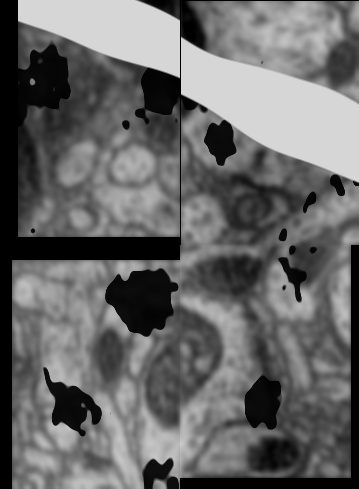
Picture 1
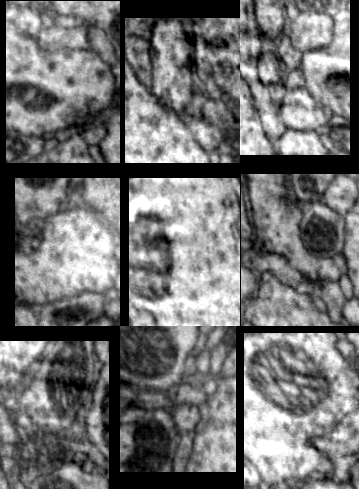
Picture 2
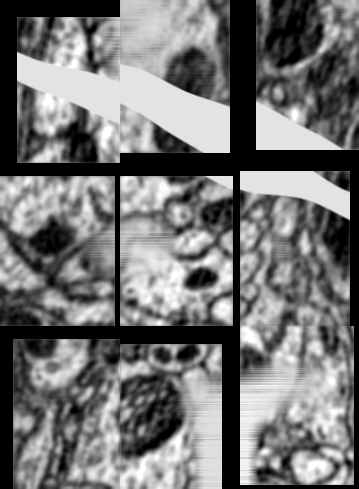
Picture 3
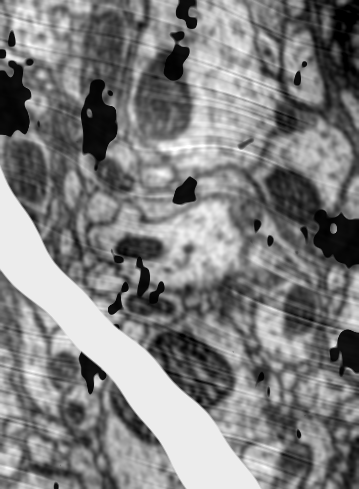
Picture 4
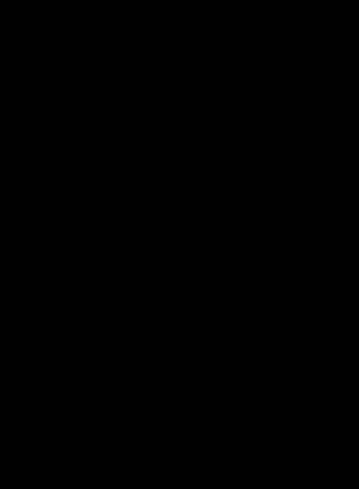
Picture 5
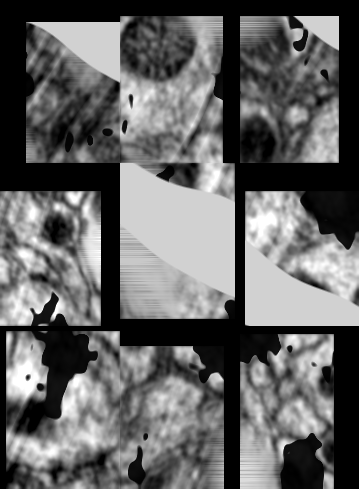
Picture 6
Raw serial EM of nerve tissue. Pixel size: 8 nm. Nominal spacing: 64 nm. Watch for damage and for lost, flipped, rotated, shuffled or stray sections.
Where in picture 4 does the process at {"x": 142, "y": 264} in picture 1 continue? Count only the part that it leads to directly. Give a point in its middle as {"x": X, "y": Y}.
{"x": 104, "y": 278}

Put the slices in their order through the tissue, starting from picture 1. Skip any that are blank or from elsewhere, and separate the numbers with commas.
1, 3, 4, 6, 2

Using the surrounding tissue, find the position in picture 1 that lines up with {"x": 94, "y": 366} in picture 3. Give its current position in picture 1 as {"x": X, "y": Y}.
{"x": 251, "y": 299}

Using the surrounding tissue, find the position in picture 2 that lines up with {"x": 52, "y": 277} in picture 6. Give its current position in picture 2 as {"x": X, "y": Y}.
{"x": 303, "y": 288}

